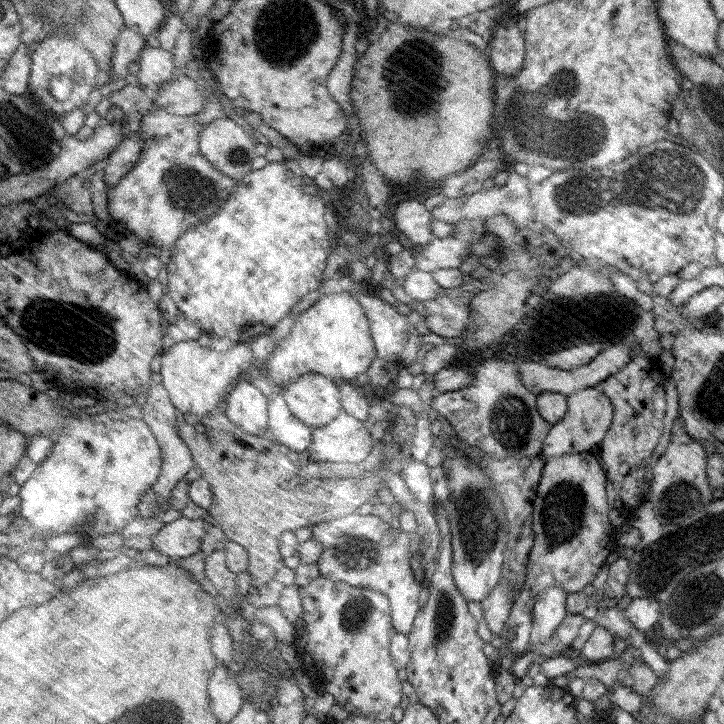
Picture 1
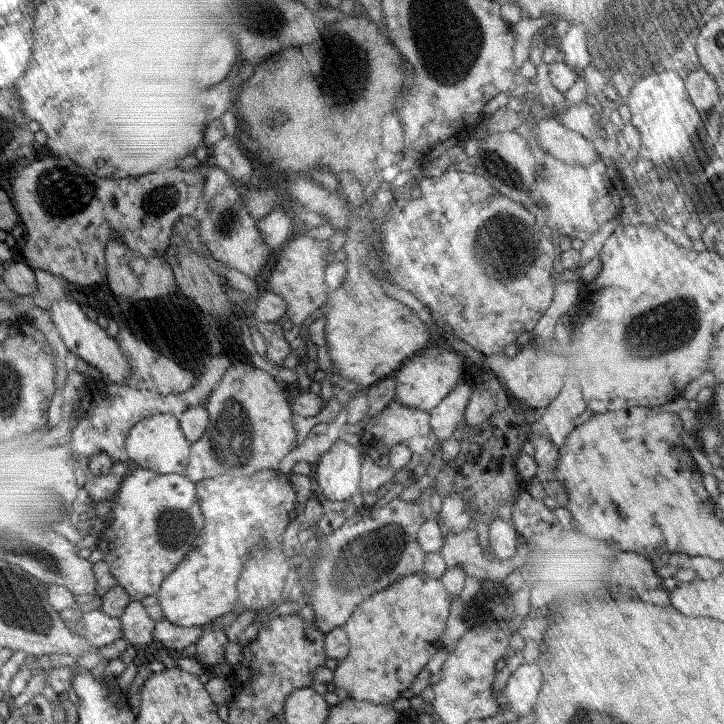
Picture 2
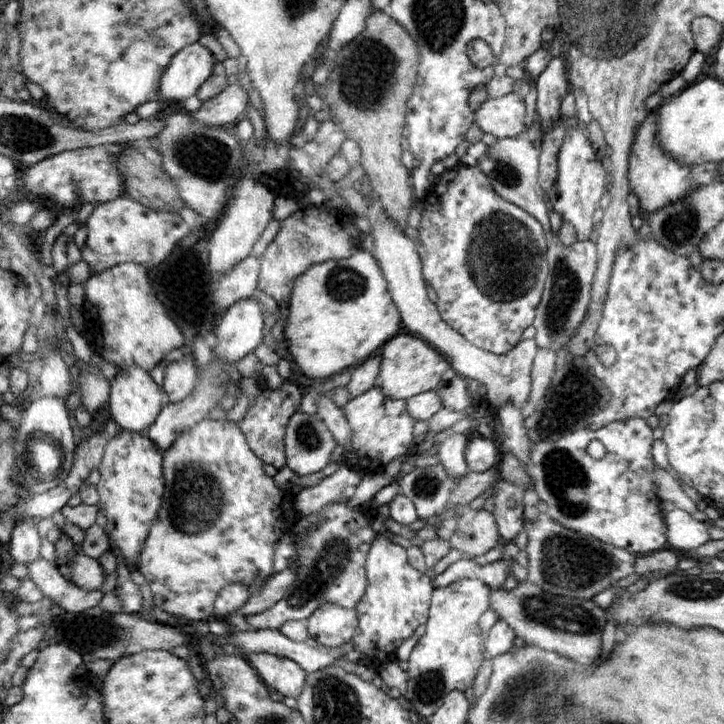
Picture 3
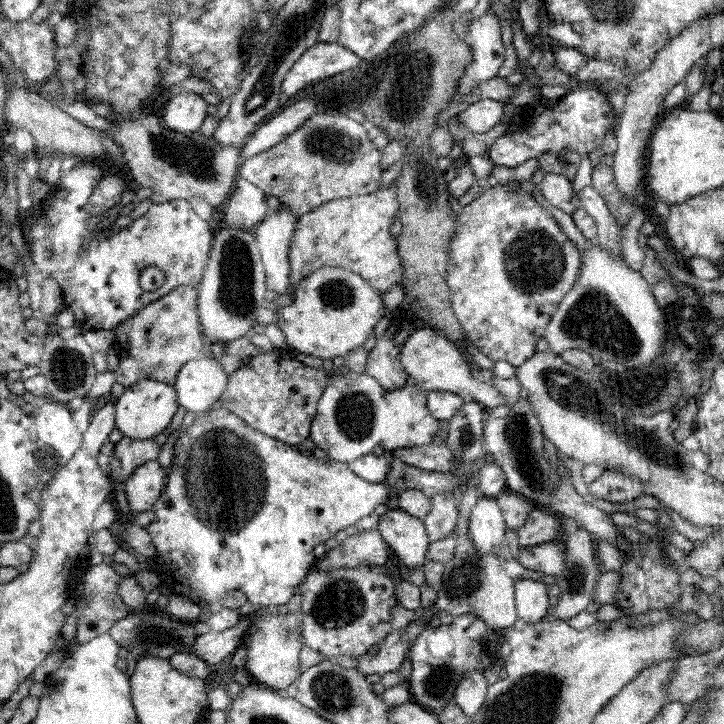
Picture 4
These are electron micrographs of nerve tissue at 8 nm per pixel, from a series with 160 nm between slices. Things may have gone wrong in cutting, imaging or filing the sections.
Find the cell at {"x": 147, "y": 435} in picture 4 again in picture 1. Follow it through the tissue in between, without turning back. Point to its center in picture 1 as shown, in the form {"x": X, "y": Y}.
{"x": 584, "y": 423}

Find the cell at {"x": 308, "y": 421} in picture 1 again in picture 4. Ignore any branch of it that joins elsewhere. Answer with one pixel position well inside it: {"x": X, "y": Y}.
{"x": 434, "y": 364}

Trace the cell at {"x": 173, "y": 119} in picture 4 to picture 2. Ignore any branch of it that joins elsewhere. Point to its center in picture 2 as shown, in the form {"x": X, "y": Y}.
{"x": 218, "y": 57}

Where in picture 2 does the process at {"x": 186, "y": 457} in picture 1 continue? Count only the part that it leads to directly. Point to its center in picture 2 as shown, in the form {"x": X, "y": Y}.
{"x": 560, "y": 415}

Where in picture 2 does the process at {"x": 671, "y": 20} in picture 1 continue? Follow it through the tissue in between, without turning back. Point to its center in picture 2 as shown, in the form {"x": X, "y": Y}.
{"x": 6, "y": 54}

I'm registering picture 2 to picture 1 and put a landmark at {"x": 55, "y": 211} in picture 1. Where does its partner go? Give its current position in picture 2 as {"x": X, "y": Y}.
{"x": 653, "y": 213}

